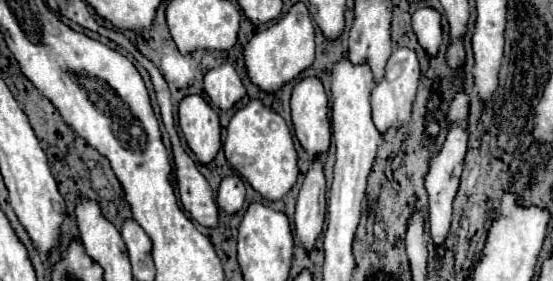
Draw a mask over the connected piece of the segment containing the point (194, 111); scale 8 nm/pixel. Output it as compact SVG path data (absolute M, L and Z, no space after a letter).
M187 95L179 103L179 127L197 159L203 165L211 163L221 147L221 125L217 111L203 97Z

